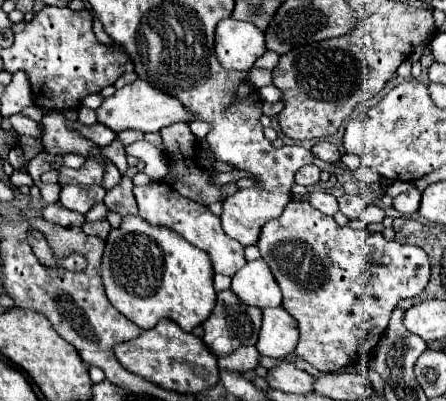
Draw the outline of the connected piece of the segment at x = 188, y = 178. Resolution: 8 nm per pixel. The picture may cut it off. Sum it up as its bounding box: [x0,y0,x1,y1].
[159,124,227,206]

